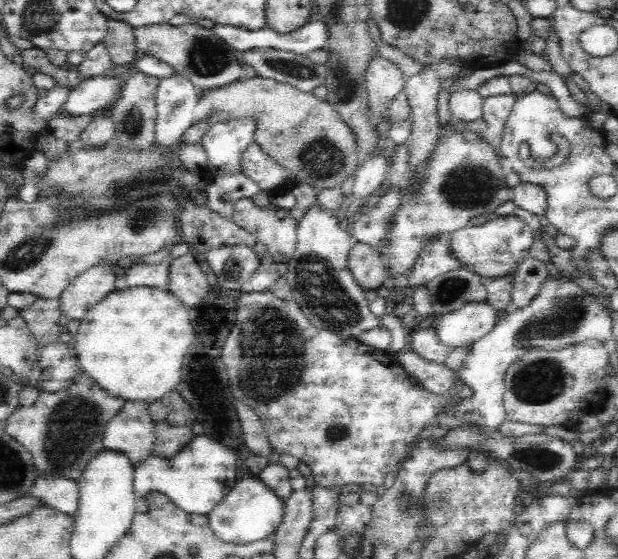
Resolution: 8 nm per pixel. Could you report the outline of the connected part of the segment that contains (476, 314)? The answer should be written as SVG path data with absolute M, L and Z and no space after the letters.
M486 301L467 303L457 311L437 316L436 332L446 350L471 346L485 337L501 317Z

